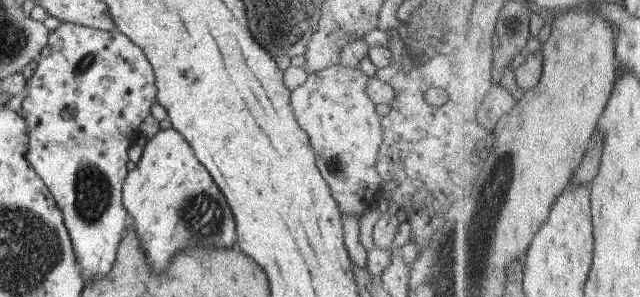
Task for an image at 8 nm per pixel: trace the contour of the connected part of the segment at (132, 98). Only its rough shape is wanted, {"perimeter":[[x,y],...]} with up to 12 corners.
{"perimeter":[[117,29],[50,31],[27,160],[84,281],[130,222],[128,149],[157,101]]}

